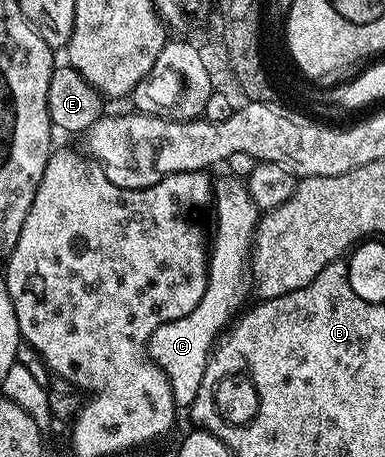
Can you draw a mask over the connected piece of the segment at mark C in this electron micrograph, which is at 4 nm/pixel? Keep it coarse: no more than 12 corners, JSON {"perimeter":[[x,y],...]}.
{"perimeter":[[241,179],[214,182],[216,235],[194,312],[148,357],[190,408],[222,331],[250,294],[262,211]]}

